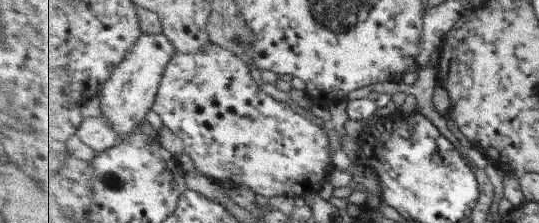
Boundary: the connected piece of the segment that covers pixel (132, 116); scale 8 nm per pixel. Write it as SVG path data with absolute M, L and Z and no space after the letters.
M165 33L155 35L143 34L115 75L104 85L101 93L102 113L112 126L121 133L120 137L128 137L129 133L139 131L141 123L147 119L149 111L154 110L158 95L166 75L167 66L173 59L177 47Z

